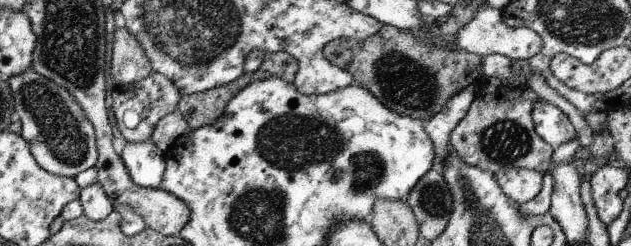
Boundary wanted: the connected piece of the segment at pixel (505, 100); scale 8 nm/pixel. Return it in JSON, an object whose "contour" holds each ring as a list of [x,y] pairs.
{"contour":[[[501,85],[491,92],[479,92],[470,105],[469,111],[450,133],[449,141],[452,150],[463,163],[491,172],[494,176],[508,167],[533,169],[544,176],[552,166],[554,150],[534,130],[531,114],[536,101],[539,101],[539,98],[526,85]]]}

